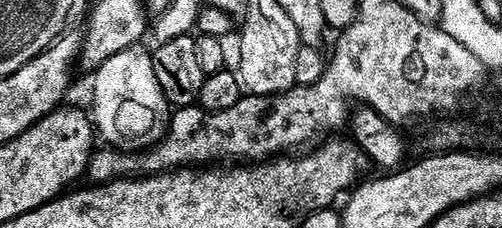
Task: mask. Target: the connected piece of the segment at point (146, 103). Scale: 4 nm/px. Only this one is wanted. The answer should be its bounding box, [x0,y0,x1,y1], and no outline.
[94,46,170,151]

